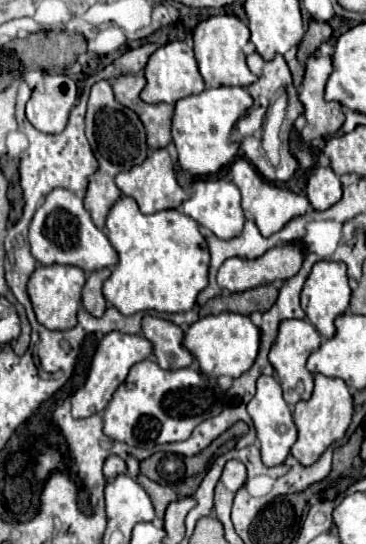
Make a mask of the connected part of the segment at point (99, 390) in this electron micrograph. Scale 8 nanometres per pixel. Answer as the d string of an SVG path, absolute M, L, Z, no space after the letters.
M124 332L106 334L96 348L86 384L72 396L72 414L74 414L74 418L88 418L88 416L94 416L94 414L102 414L104 408L108 406L114 390L120 384L124 384L124 380L128 376L128 370L134 364L146 360L150 354L152 354L152 342L146 340L144 336L138 336L138 334L130 336L130 334L124 334Z

